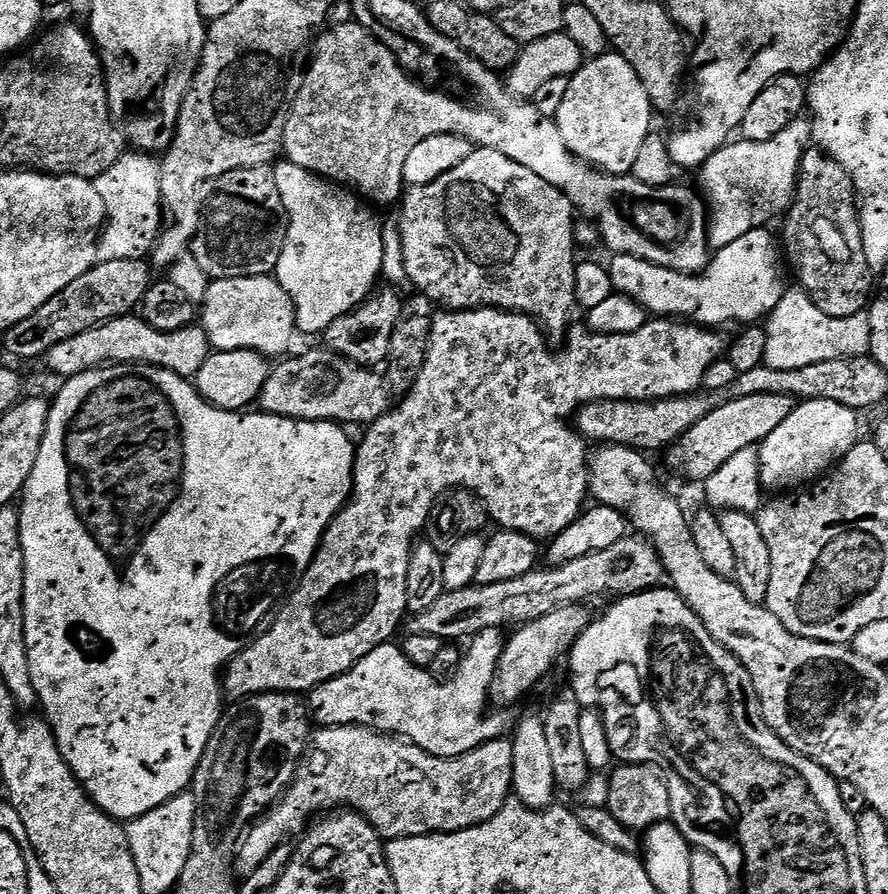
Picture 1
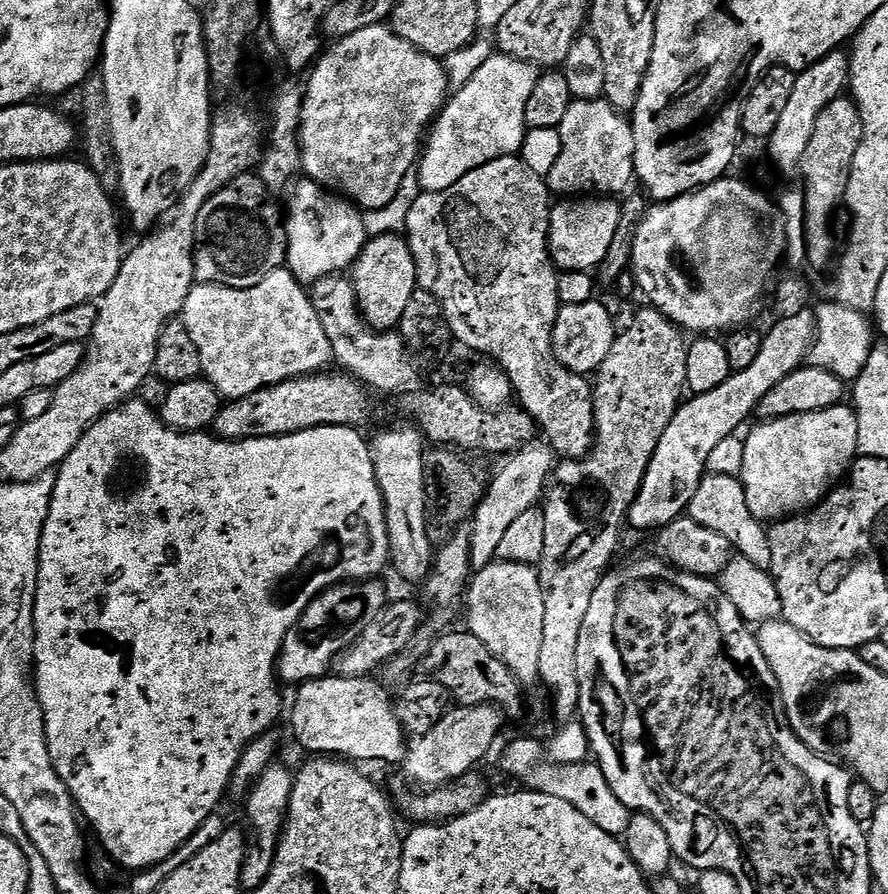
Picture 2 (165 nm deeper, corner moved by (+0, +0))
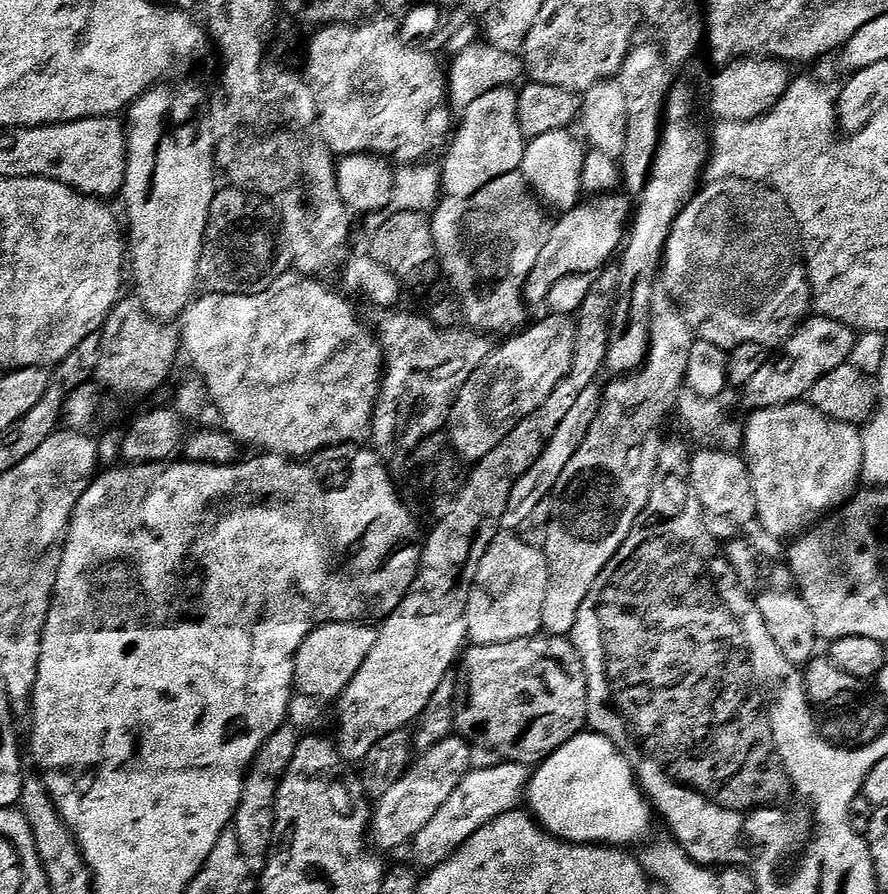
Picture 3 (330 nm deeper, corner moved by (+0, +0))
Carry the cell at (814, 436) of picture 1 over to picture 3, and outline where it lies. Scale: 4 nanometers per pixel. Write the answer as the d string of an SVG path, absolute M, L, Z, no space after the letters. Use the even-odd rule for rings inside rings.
M807 402L783 404L777 408L753 411L744 428L743 451L748 451L746 463L752 474L752 493L756 499L759 527L768 536L787 541L808 531L825 514L844 507L856 495L862 484L864 459L862 458L861 429L855 424L843 424L824 416Z

